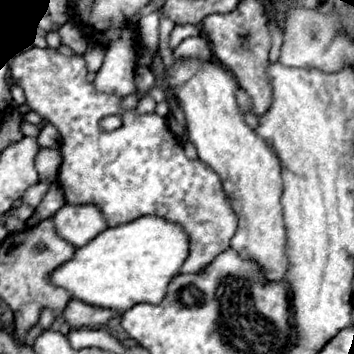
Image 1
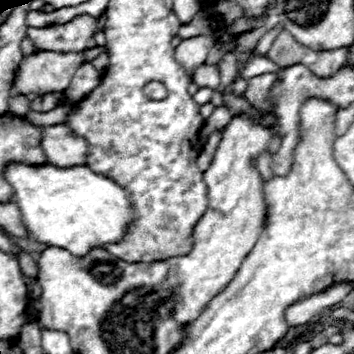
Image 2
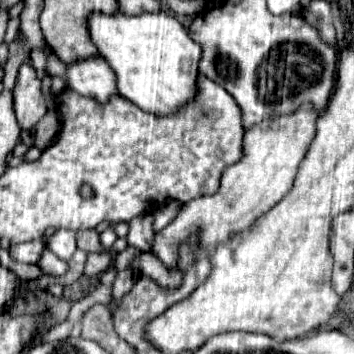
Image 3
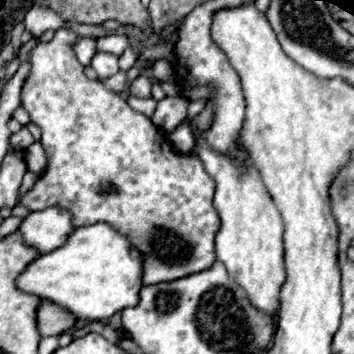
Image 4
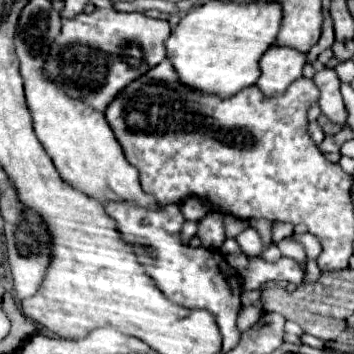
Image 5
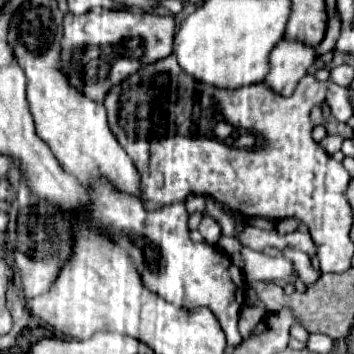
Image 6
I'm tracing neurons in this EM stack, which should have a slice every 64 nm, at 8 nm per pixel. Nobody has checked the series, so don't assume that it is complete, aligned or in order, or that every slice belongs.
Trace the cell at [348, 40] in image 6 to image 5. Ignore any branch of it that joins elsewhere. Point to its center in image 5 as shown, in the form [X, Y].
[344, 51]

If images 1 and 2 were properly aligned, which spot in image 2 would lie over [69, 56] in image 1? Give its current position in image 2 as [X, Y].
[169, 14]

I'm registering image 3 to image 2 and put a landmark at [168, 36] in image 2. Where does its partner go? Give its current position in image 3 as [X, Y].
[43, 225]

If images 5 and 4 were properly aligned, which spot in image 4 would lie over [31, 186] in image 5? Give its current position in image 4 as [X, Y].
[312, 234]

